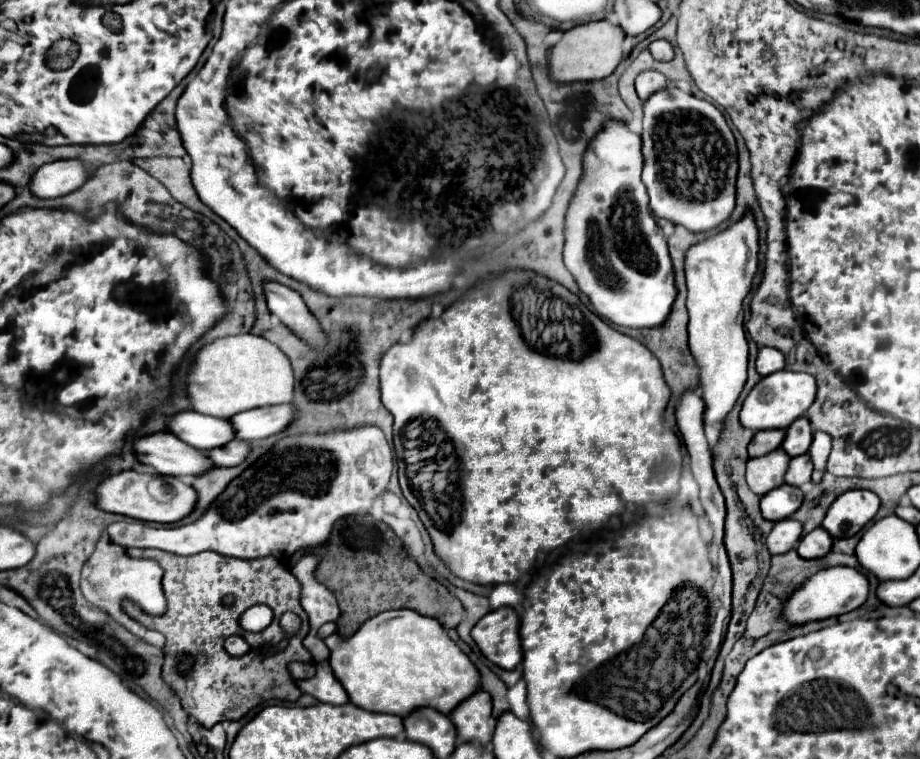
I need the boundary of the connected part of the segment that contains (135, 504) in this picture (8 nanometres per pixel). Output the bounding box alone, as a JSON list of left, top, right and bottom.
[96,470,198,524]

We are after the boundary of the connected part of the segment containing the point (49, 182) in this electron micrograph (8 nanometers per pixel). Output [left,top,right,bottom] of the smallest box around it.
[30,160,88,198]

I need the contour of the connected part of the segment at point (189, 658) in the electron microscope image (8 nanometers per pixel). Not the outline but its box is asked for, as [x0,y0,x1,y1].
[128,548,310,728]

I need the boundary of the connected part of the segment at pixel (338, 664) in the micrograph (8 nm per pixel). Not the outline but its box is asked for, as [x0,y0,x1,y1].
[328,610,480,716]

